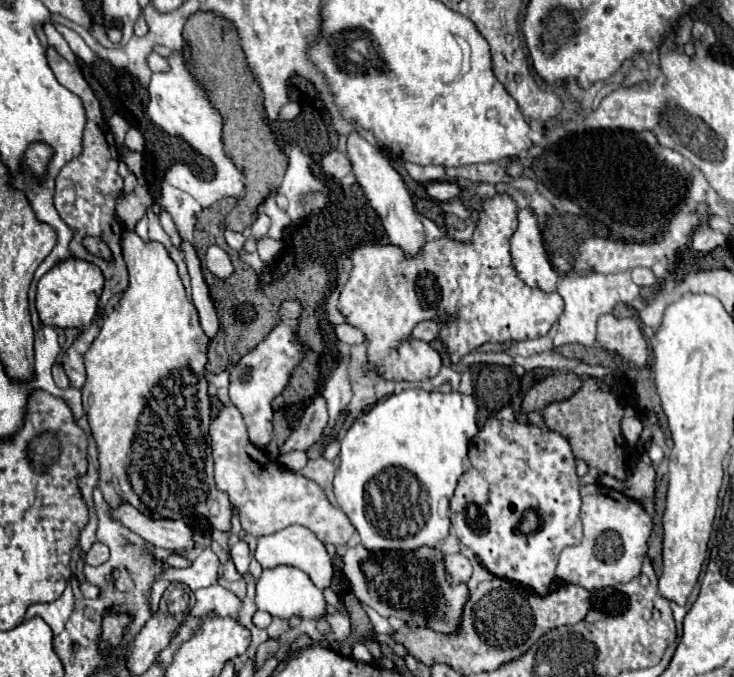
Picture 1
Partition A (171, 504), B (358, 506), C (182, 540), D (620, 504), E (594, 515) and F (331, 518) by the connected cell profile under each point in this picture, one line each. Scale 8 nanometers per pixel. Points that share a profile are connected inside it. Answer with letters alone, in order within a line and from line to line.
A
B
C
D E
F

